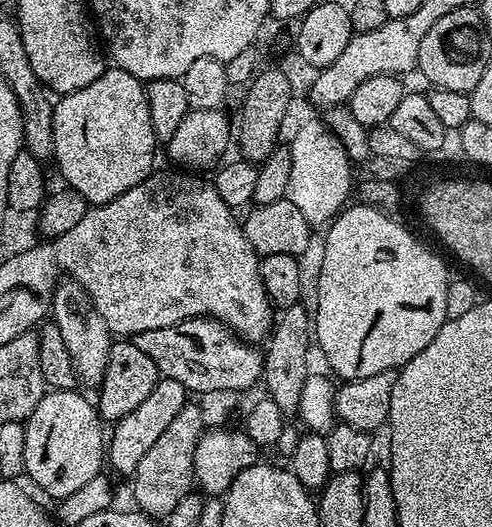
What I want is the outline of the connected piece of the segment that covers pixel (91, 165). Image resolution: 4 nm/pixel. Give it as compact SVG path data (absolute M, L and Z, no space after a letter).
M107 68L96 83L59 96L53 107L53 162L58 163L66 180L63 182L84 195L87 206L108 203L124 195L124 191L132 191L132 187L155 172L156 138L152 131L152 115L148 115L146 85L128 75L128 71Z

